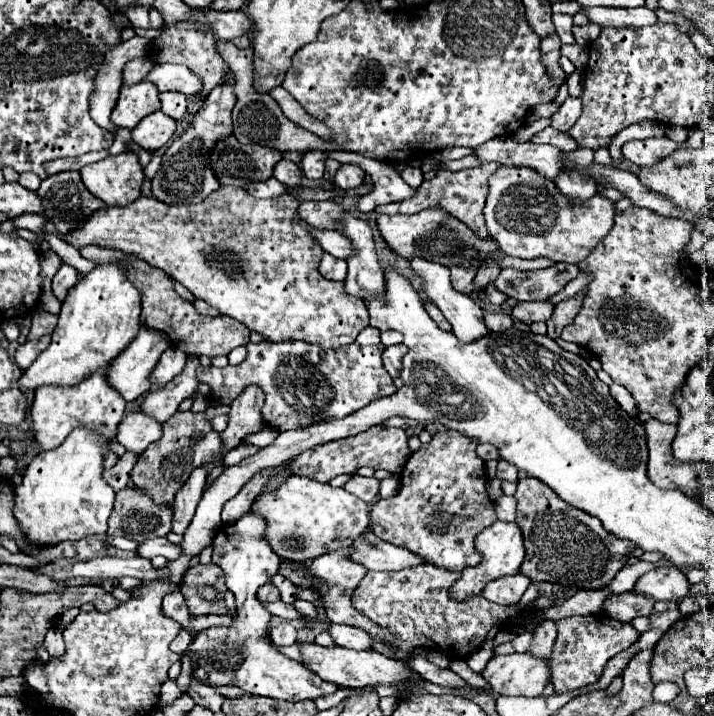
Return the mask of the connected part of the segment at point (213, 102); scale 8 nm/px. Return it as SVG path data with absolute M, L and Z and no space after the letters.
M228 73L224 75L222 85L214 87L210 95L206 97L202 109L196 113L192 127L180 135L162 155L162 165L152 179L152 193L156 199L166 201L166 203L198 203L206 195L210 195L214 189L218 189L218 181L214 181L214 173L210 173L210 165L206 165L206 153L210 153L210 145L218 137L226 137L232 133L232 121L230 113L236 105L236 95L234 95L234 75Z

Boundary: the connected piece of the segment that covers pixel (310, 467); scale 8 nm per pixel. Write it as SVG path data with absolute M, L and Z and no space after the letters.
M382 425L370 427L366 433L358 433L354 437L330 441L326 445L318 445L310 451L300 453L294 459L294 473L296 475L306 475L314 481L328 483L332 477L340 473L356 473L360 467L372 467L372 469L386 469L392 473L400 473L410 457L410 447L408 447L408 437L404 429L388 429Z

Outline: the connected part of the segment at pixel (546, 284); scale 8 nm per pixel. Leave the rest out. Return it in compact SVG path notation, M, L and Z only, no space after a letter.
M554 263L552 267L538 269L538 271L518 271L518 269L502 269L494 287L518 301L546 301L568 281L578 277L576 265L568 263Z

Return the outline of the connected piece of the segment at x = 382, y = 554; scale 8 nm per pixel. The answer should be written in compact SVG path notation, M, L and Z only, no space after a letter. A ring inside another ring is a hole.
M366 531L362 537L354 539L352 543L352 553L350 559L366 565L366 569L376 569L376 571L392 571L392 569L402 569L410 565L418 565L418 557L414 553L408 553L406 549L398 549L380 537L376 537L372 531Z

